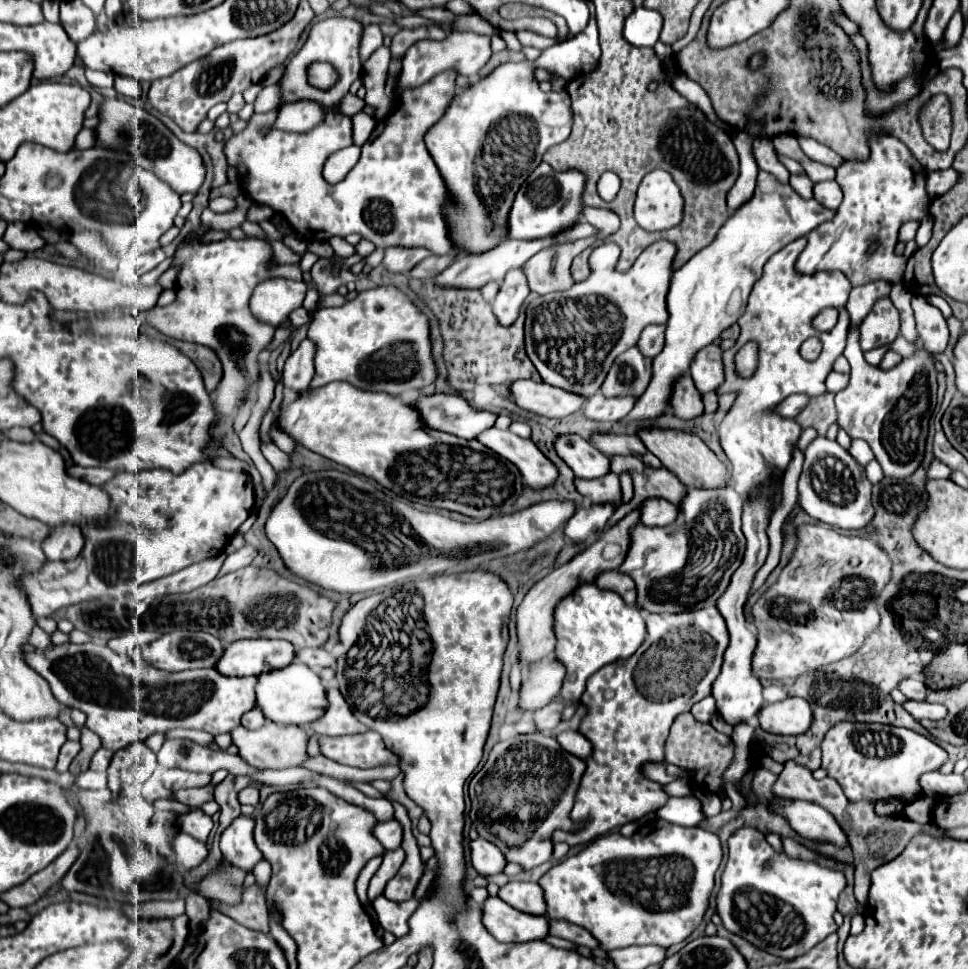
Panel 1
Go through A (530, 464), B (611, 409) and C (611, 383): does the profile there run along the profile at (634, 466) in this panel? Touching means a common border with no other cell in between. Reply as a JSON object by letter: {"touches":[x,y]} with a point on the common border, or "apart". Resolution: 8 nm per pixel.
{"A":"apart","B":"apart","C":"apart"}

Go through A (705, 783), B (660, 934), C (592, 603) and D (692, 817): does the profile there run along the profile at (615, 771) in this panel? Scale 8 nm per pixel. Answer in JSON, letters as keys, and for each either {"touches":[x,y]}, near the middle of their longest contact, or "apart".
{"A":{"touches":[668,733]},"B":{"touches":[598,836]},"C":{"touches":[619,659]},"D":{"touches":[662,806]}}

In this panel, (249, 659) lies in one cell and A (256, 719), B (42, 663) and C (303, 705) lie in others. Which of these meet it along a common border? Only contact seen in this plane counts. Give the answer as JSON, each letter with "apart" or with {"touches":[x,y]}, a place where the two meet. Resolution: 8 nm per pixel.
{"A":"apart","B":{"touches":[234,676]},"C":{"touches":[276,670]}}

